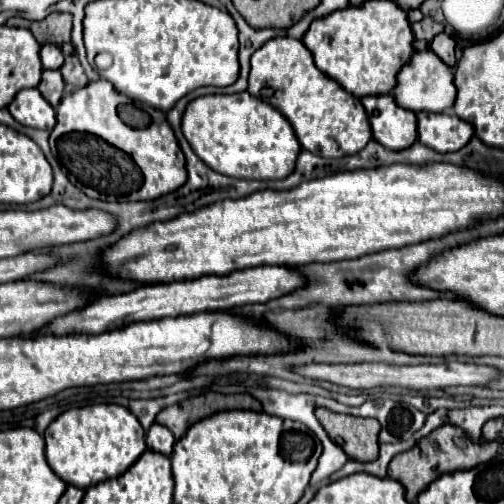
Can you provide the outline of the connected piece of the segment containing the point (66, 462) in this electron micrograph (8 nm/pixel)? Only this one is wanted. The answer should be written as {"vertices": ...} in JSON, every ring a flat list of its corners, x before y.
{"vertices":[[94,404,60,414,46,428,46,460,68,484,78,488,116,478,126,472,146,450,144,428,138,418,118,404]]}

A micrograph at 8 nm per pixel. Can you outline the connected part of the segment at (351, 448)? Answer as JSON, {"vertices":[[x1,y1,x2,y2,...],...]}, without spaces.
{"vertices":[[316,408,316,418,342,450,358,462,376,460,378,456,378,432,380,424,372,418,356,418,348,414,336,414,326,408]]}

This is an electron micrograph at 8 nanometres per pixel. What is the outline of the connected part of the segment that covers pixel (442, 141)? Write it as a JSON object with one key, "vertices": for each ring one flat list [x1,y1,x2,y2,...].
{"vertices":[[418,112,418,142,436,152,456,152,470,142,472,134,472,124,454,114]]}

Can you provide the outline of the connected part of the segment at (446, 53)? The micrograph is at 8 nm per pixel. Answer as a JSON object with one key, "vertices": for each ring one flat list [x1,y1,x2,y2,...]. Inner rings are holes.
{"vertices":[[438,34,438,36,430,42,430,48,436,52,436,56,438,56,444,64,448,64,448,66,454,66,454,64,456,64,454,46,456,46,456,42,454,42,448,34]]}

